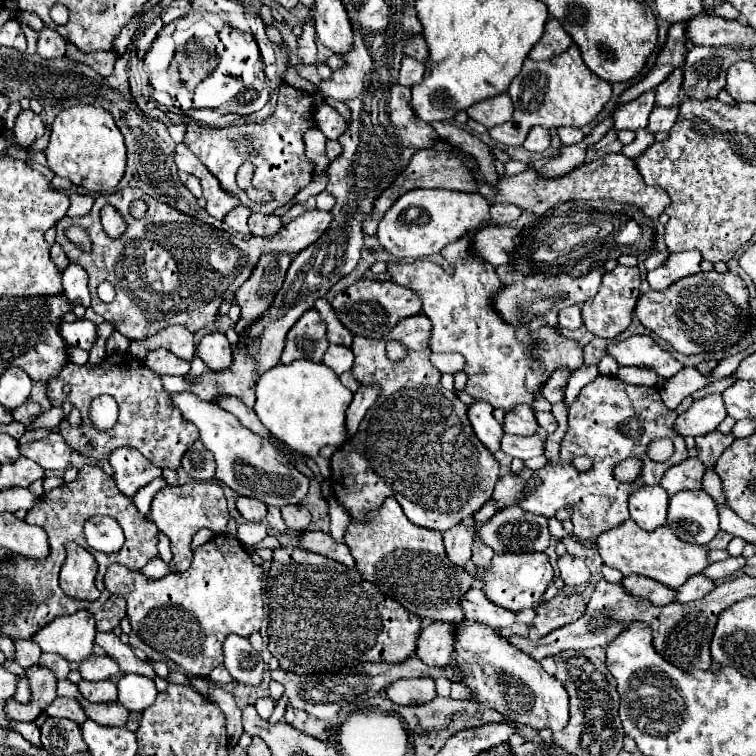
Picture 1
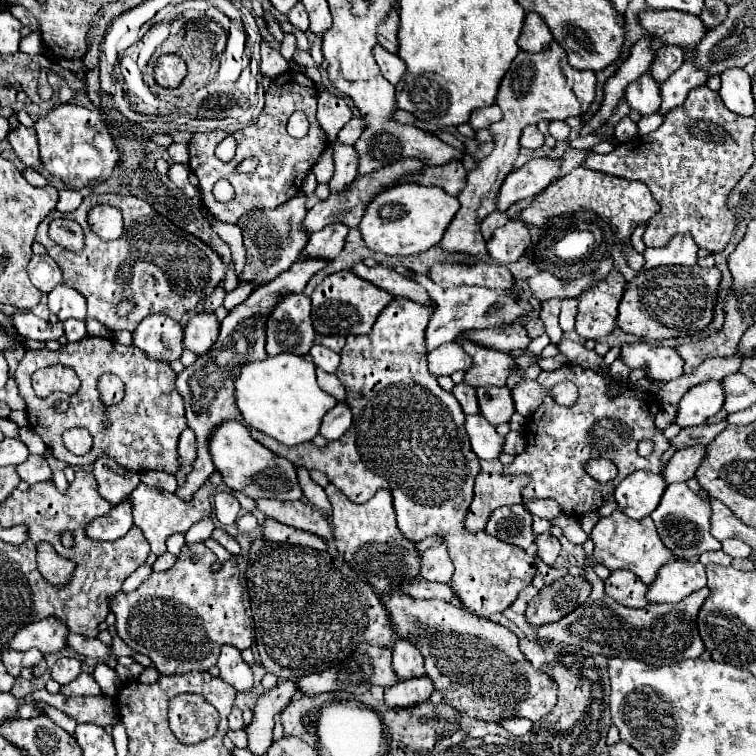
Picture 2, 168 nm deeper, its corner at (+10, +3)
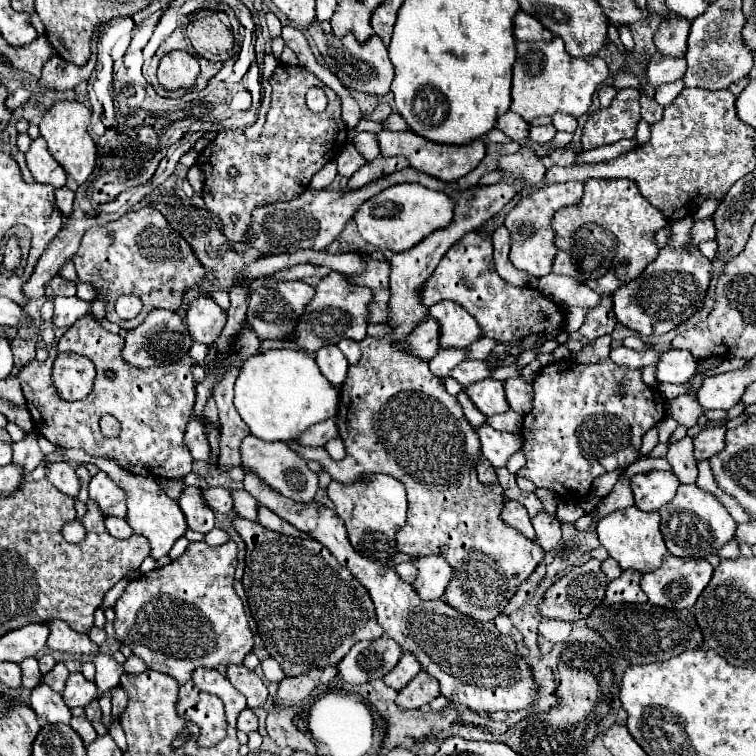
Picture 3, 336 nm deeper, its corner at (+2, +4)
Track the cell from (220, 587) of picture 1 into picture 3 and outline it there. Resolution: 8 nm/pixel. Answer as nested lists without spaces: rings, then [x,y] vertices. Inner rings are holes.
[[[228,540],[222,546],[208,546],[202,542],[190,542],[186,552],[170,562],[164,568],[152,570],[146,576],[134,578],[126,588],[124,594],[114,604],[116,620],[114,630],[116,638],[130,646],[130,650],[140,656],[150,670],[164,672],[176,678],[179,686],[178,712],[188,720],[198,724],[200,728],[200,746],[212,746],[226,736],[227,722],[222,701],[215,695],[202,692],[192,682],[192,672],[200,666],[216,668],[216,666],[230,666],[242,664],[244,656],[252,650],[254,640],[252,632],[244,614],[244,606],[234,592],[234,570],[236,570],[236,544]]]

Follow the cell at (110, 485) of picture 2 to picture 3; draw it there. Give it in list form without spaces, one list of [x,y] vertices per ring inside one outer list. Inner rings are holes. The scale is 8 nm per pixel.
[[[102,472],[92,478],[88,486],[88,500],[96,502],[104,516],[126,516],[126,494],[122,494],[122,490],[118,490],[118,486],[114,486],[114,482],[110,482],[110,478]]]

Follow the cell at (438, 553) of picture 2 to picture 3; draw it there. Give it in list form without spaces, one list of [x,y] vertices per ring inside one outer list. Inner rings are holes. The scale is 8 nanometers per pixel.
[[[424,556],[424,558],[416,558],[414,566],[418,568],[418,576],[412,582],[416,594],[422,600],[442,598],[444,588],[452,578],[452,570],[448,562],[440,556]]]

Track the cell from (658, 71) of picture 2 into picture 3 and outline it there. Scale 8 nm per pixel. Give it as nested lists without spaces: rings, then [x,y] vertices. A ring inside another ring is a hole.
[[[668,16],[660,22],[658,32],[654,34],[654,44],[660,54],[670,56],[684,56],[686,54],[686,40],[690,34],[690,20],[682,16]]]

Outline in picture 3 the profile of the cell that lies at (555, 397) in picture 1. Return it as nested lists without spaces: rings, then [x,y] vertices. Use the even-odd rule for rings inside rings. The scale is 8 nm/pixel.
[[[522,376],[518,378],[506,378],[504,380],[504,392],[508,406],[518,412],[518,414],[528,414],[530,412],[530,398],[532,398],[532,386],[526,382]]]

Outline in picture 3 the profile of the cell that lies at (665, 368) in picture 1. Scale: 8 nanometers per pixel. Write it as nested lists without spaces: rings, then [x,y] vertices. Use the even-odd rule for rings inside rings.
[[[668,350],[662,352],[656,368],[656,378],[660,382],[686,384],[696,372],[696,360],[692,354],[686,354],[684,350]]]

